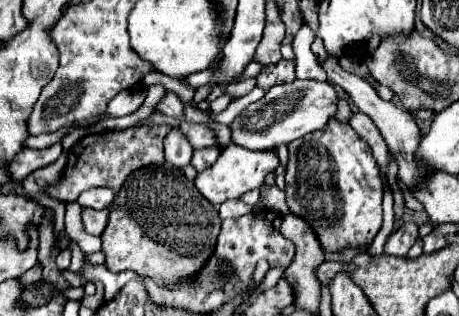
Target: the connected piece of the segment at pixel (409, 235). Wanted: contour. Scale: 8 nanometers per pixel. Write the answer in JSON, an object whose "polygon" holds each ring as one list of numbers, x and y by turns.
{"polygon":[[408,222,388,236,384,252,392,256,406,256,416,238,418,238,418,226,414,222]]}

